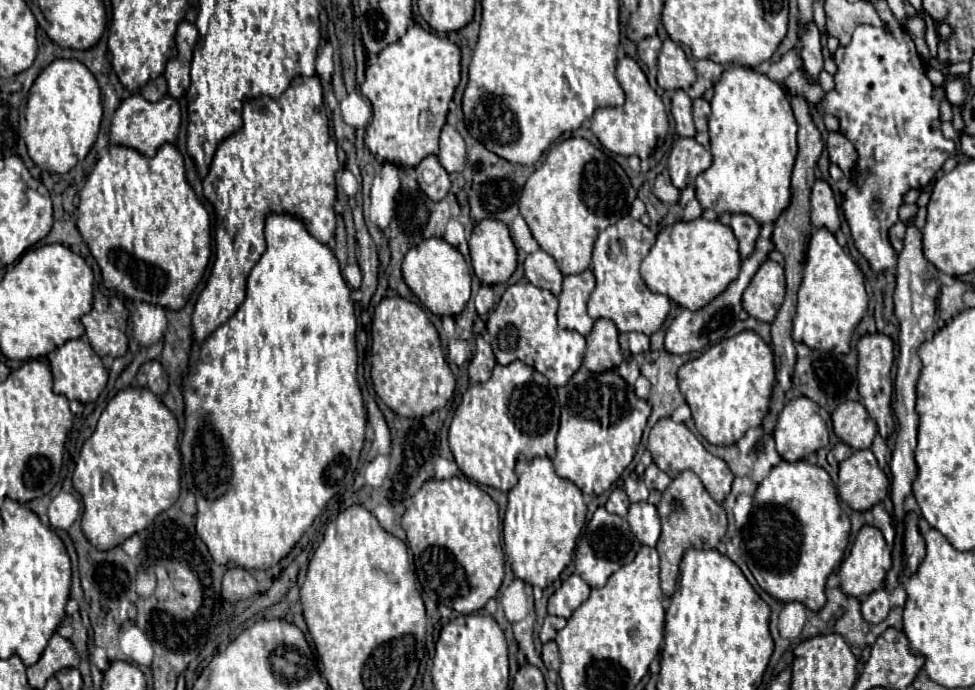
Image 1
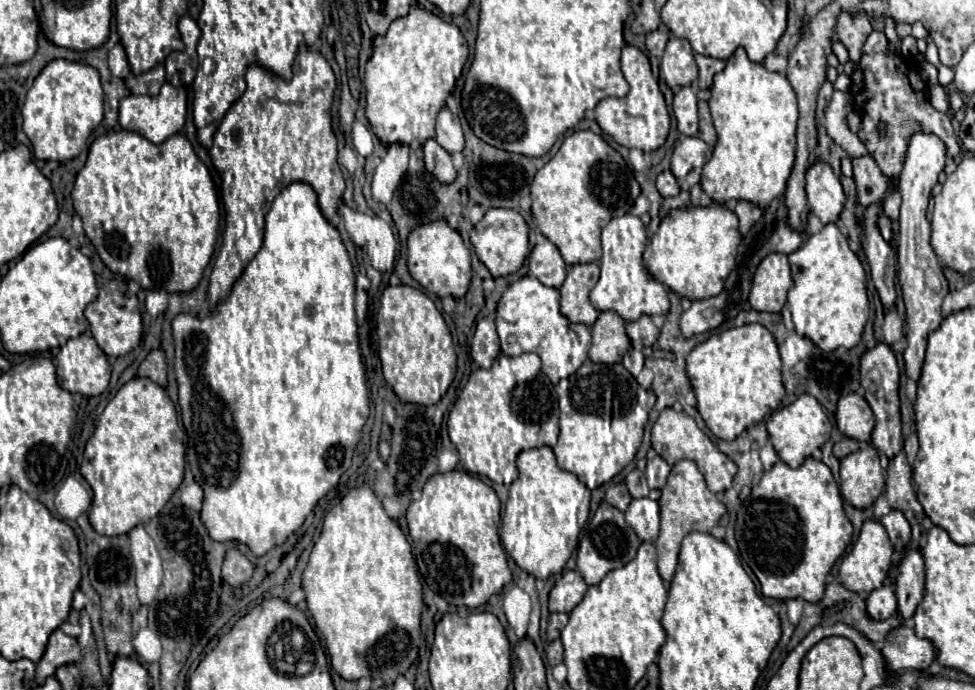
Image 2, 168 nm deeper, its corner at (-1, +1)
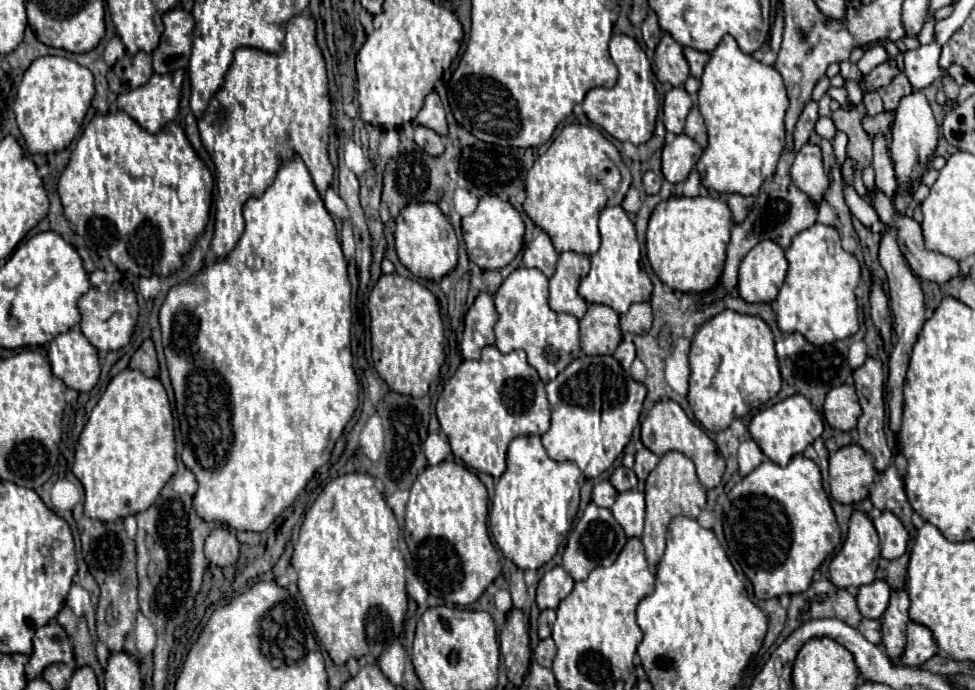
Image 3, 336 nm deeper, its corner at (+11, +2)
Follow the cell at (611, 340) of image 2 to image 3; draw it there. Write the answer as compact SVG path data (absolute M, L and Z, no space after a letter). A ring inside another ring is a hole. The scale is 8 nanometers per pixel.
M590 304L586 316L580 320L582 352L586 352L586 354L614 354L620 340L622 340L622 332L620 332L618 312L614 312L612 308L604 306L604 304Z

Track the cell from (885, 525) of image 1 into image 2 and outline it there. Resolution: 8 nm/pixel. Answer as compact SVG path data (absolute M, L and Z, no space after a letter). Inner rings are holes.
M890 511L888 515L880 517L880 523L886 527L894 549L902 551L910 541L910 525L904 519L904 515L900 511Z

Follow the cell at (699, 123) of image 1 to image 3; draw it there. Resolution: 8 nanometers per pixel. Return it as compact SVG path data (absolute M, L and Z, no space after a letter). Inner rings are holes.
M694 106L686 118L686 126L684 126L684 134L690 136L696 144L700 144L702 148L706 148L706 126L704 126L704 118L700 114L700 110Z

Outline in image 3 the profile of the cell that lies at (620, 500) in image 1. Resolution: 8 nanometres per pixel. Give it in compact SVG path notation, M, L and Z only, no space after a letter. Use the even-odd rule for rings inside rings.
M608 480L598 482L594 486L594 490L592 490L592 502L596 506L602 506L602 508L612 508L616 496L618 496L618 492L616 492L616 488Z

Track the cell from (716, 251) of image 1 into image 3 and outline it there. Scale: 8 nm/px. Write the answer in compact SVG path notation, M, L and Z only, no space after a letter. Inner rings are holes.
M672 196L660 202L648 222L646 250L654 274L672 290L700 294L712 290L724 270L726 246L730 242L732 212L718 196Z

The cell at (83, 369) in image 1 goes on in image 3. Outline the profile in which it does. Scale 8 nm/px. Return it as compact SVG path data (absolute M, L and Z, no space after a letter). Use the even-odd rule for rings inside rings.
M78 326L56 336L48 350L54 376L64 380L68 388L90 392L100 376L98 350L86 340Z

